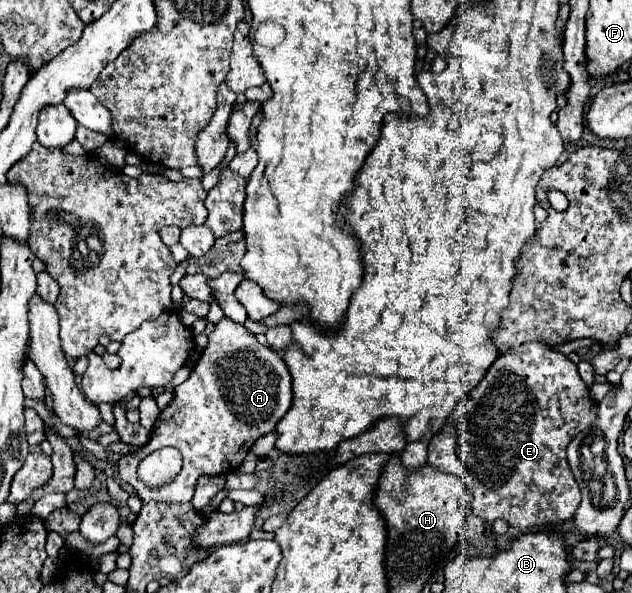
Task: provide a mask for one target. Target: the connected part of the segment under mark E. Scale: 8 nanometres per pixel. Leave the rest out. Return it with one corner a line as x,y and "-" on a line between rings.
527,342
523,346
519,346
519,352
507,352
507,354
501,354
493,364
491,368
487,370
485,378
477,384
477,388
471,390
471,398
465,396
457,406
455,410
449,414
447,422
445,422
445,428
431,438
429,442
429,464
435,466
437,470
441,472
449,472
449,474
455,474
457,478
463,480
463,484
467,486
467,490
471,492
473,496
473,514
479,516
481,520
485,522
493,522
497,518
503,518
509,526
513,528
519,528
519,530
525,530
525,528
535,528
535,526
543,526
543,524
553,524
553,522
563,522
563,520
569,520
573,518
579,502
581,502
581,492
579,492
579,486
573,478
573,474
569,467
566,458
567,444
585,428
589,428
593,422
595,422
595,416
597,416
597,402
589,396
589,388
585,386
585,382
581,380
579,372
577,372
577,364
573,364
567,356
563,356
561,352
549,348
547,344
543,342

